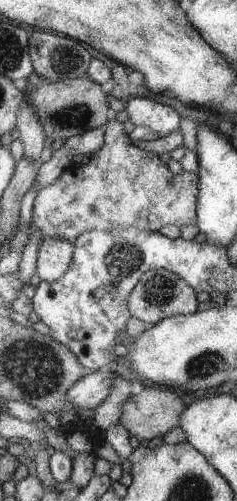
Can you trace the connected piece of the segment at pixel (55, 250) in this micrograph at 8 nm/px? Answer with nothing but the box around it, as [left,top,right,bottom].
[38,237,76,282]

